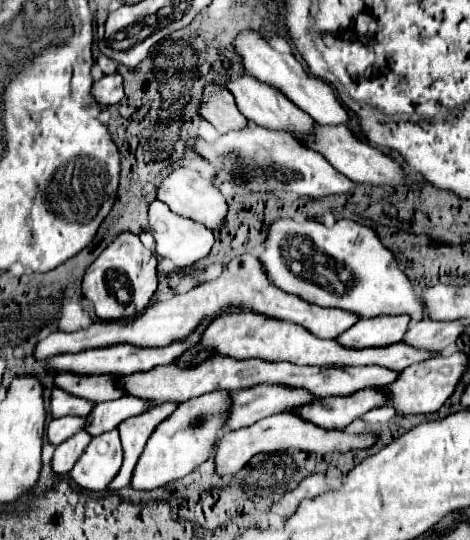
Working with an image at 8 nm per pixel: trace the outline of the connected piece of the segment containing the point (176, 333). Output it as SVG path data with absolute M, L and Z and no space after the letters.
M241 255L241 257L235 257L233 261L229 261L225 271L217 279L207 281L203 285L197 285L187 293L179 293L179 295L171 297L169 301L161 301L161 303L147 307L145 313L137 321L131 321L131 323L95 321L87 329L81 329L75 333L55 331L37 343L33 357L47 359L47 357L53 357L59 353L77 353L77 351L85 351L85 349L111 347L115 343L131 343L135 347L167 347L167 345L175 343L175 339L187 339L187 335L191 335L191 331L195 331L195 327L199 327L199 323L203 323L203 319L211 319L211 315L219 315L219 311L227 311L227 307L239 307L239 303L243 303L243 307L247 307L249 311L299 323L321 339L335 339L339 333L343 333L345 329L349 329L351 325L355 325L359 321L359 317L349 313L349 311L311 305L311 303L299 299L297 295L291 295L291 293L277 289L267 279L259 259L255 259L251 255Z

